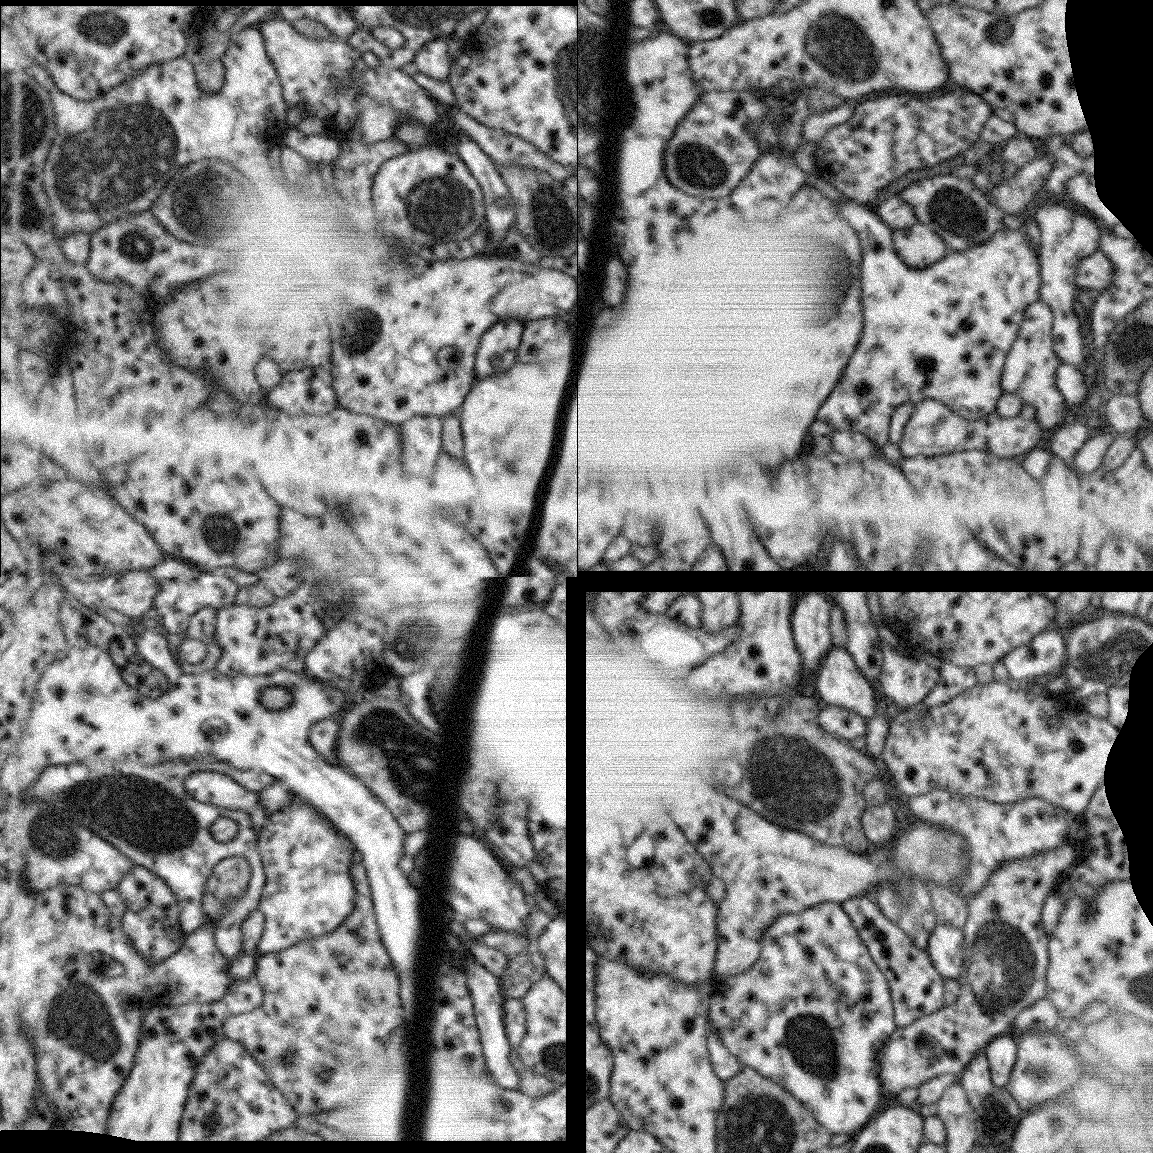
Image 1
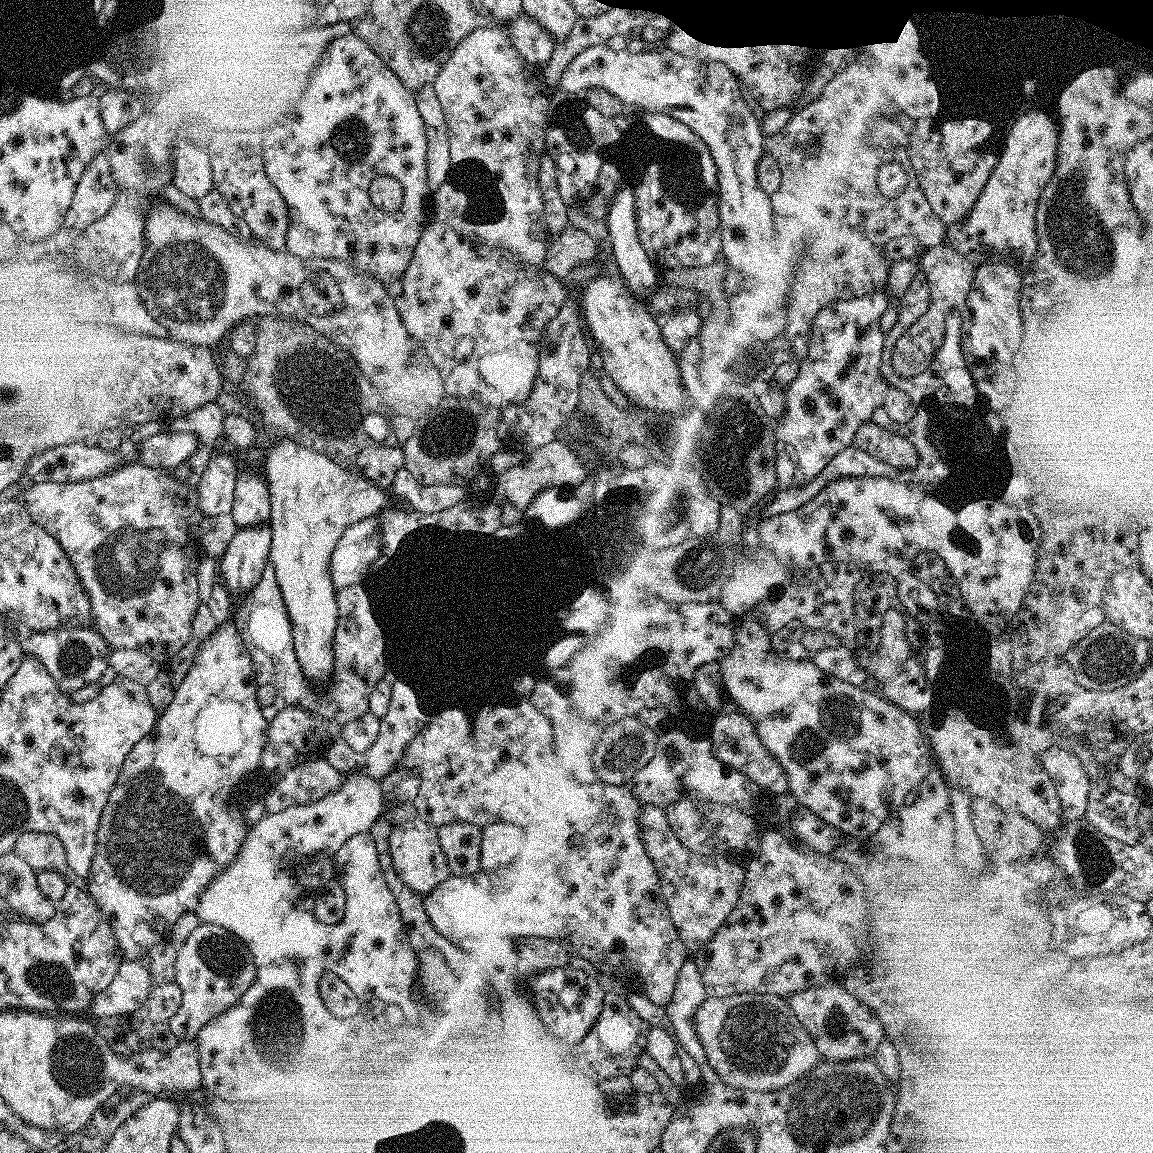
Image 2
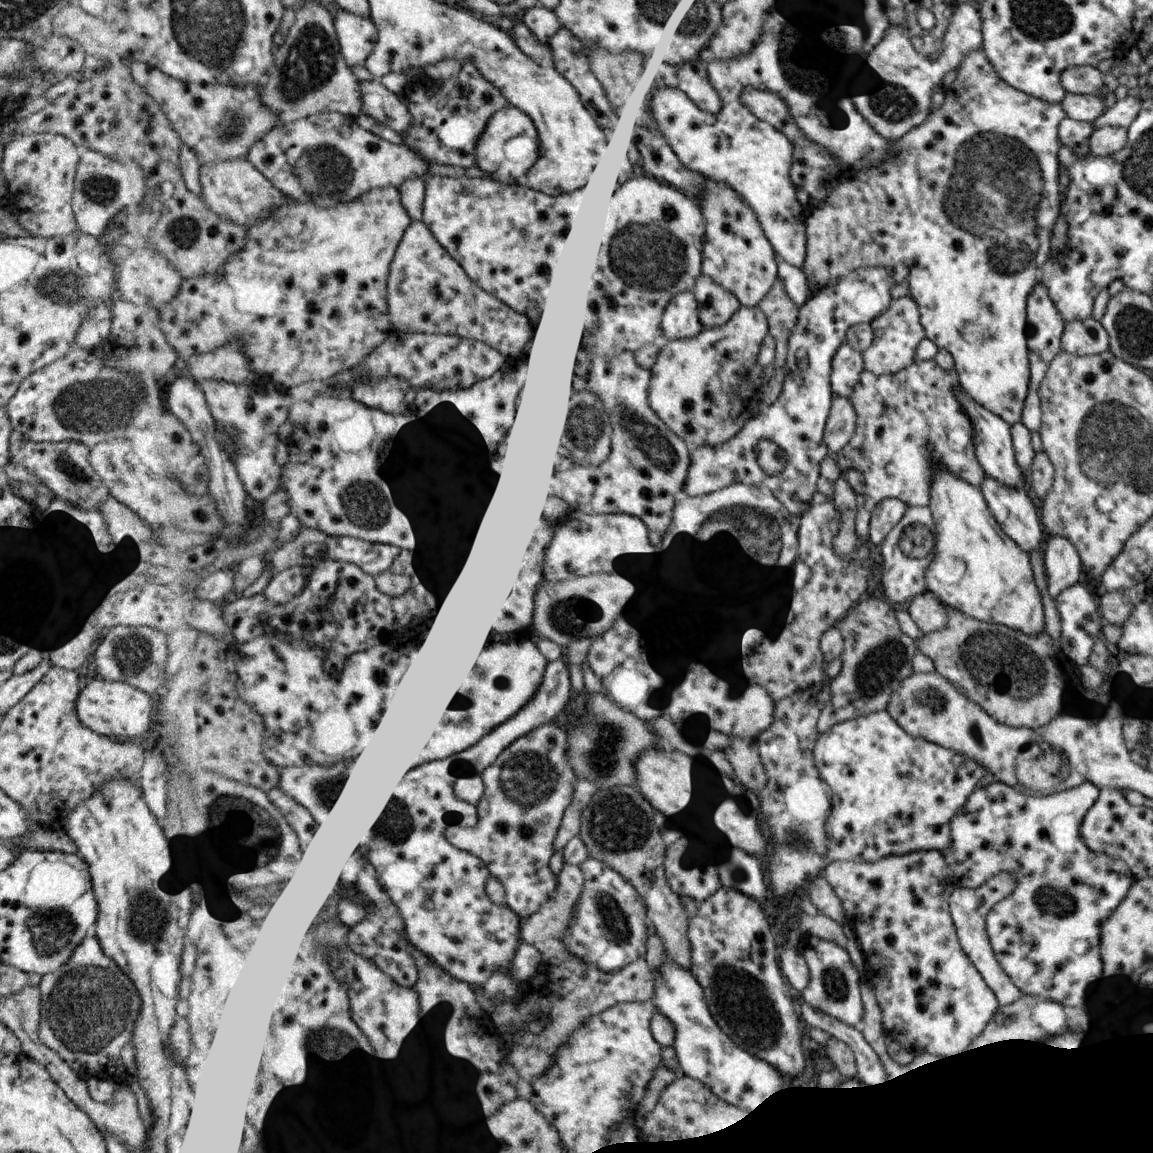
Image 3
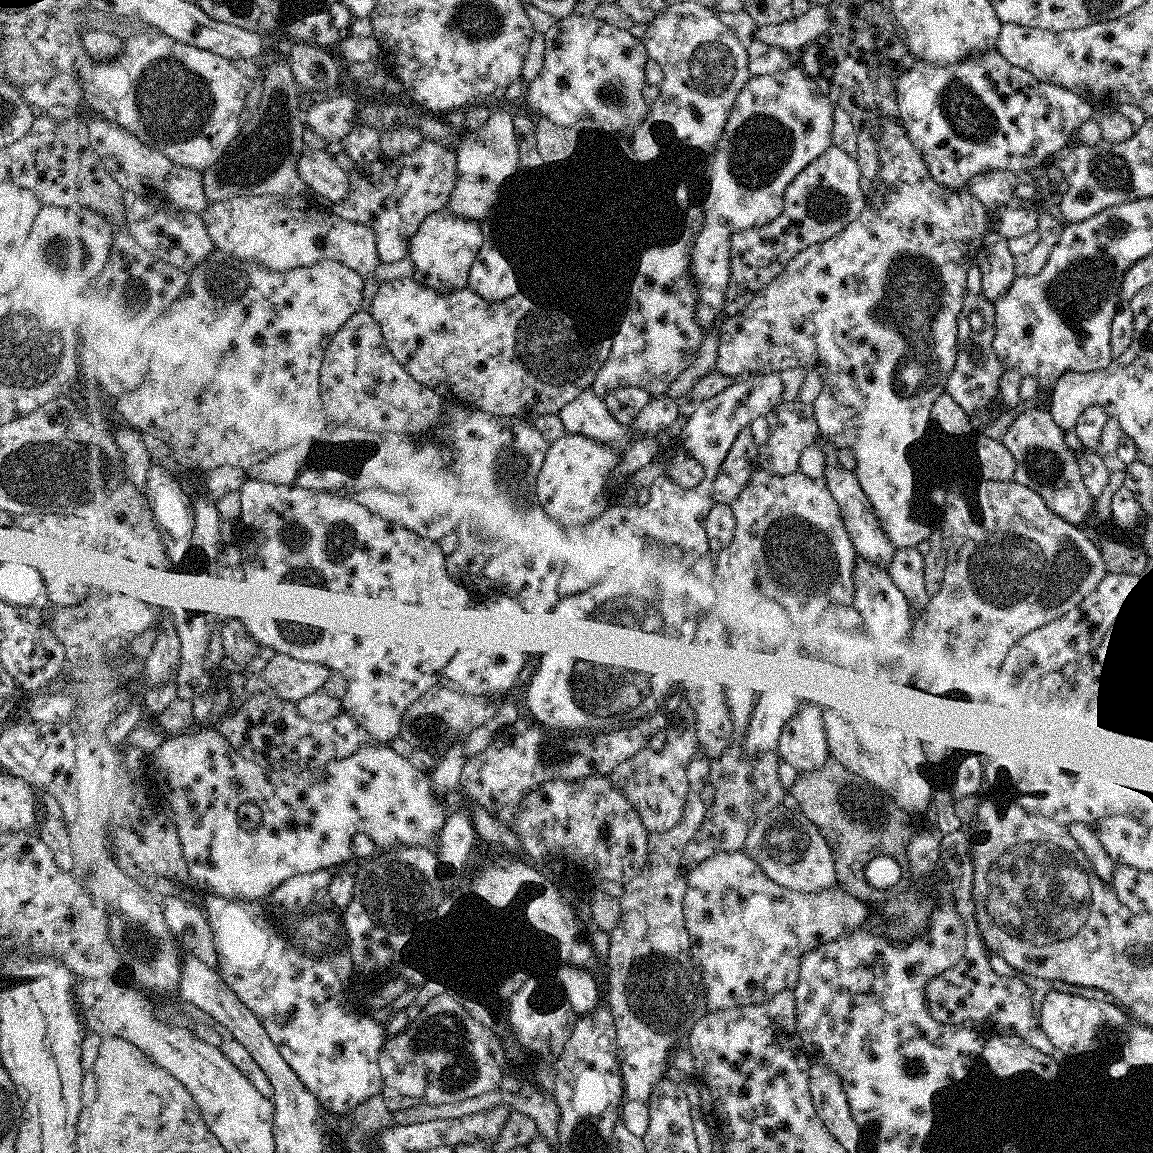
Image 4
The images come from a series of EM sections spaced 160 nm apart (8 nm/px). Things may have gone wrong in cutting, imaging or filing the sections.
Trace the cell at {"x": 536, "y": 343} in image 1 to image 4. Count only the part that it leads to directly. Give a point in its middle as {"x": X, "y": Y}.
{"x": 625, "y": 403}

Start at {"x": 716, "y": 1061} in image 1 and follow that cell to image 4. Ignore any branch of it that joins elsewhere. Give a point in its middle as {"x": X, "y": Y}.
{"x": 831, "y": 1105}

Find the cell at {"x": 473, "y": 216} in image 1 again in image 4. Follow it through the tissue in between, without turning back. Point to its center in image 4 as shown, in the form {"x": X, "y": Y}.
{"x": 444, "y": 250}

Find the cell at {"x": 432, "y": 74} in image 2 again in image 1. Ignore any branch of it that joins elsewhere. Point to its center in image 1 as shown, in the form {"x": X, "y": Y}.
{"x": 764, "y": 1130}

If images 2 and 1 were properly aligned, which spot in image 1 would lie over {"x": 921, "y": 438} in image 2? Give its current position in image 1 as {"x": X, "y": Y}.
{"x": 201, "y": 811}

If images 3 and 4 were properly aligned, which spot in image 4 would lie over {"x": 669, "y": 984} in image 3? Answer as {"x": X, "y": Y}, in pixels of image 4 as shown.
{"x": 511, "y": 1120}

